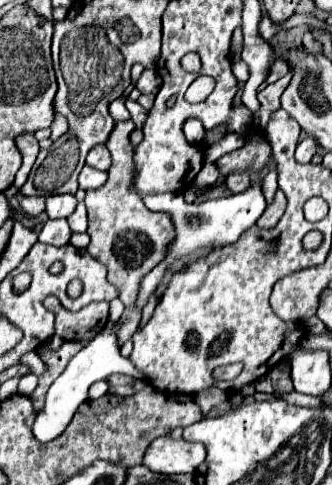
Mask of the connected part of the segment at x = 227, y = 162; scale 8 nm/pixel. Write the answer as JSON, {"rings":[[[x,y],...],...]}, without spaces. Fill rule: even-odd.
{"rings":[[[253,131],[247,137],[247,145],[243,149],[237,149],[233,153],[223,155],[217,165],[221,167],[221,175],[229,173],[241,173],[241,171],[261,171],[271,155],[271,147],[267,141],[263,141],[261,133]]]}

